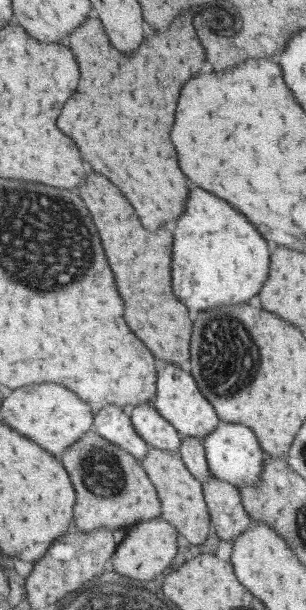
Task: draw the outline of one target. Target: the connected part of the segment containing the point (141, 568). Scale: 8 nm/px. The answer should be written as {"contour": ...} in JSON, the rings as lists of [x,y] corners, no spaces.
{"contour":[[[159,516],[153,520],[145,520],[143,524],[141,522],[134,524],[127,528],[127,535],[116,546],[116,551],[111,558],[113,568],[121,576],[127,576],[127,578],[133,578],[139,582],[149,582],[149,580],[157,578],[173,562],[173,558],[177,556],[179,539],[176,528],[164,517]]]}

